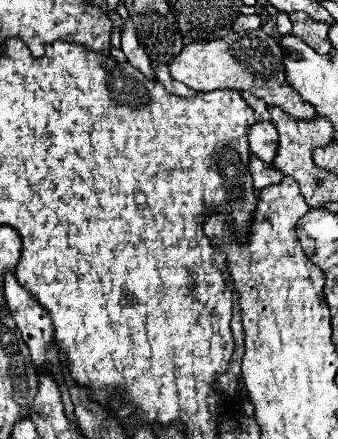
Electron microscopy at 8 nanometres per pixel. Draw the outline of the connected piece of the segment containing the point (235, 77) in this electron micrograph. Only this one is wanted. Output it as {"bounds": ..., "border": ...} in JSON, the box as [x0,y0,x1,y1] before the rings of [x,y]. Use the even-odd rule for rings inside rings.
{"bounds":[169,30,317,120],"border":[[[261,30],[255,32],[231,32],[223,40],[195,42],[181,50],[181,54],[169,64],[171,76],[185,86],[211,92],[219,88],[231,88],[237,92],[251,92],[253,96],[265,100],[267,104],[279,106],[285,114],[299,120],[313,120],[317,116],[315,108],[305,102],[285,80],[283,48],[273,36],[267,36]]]}

